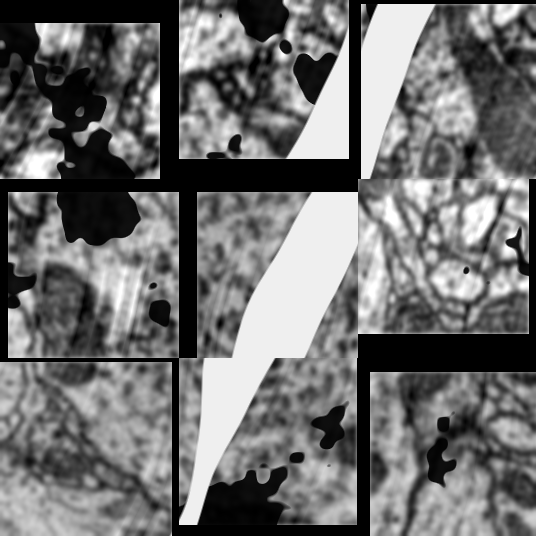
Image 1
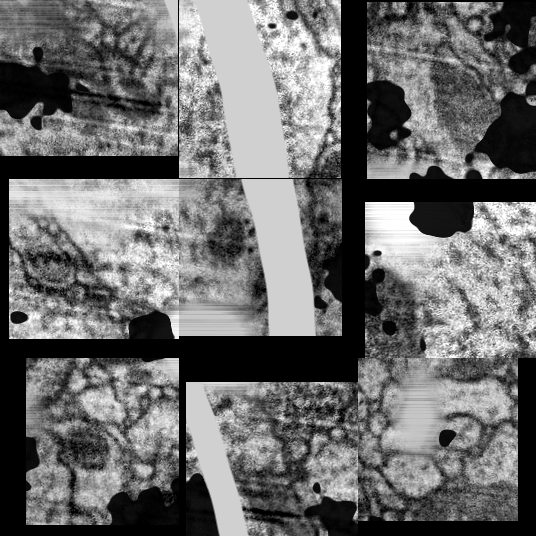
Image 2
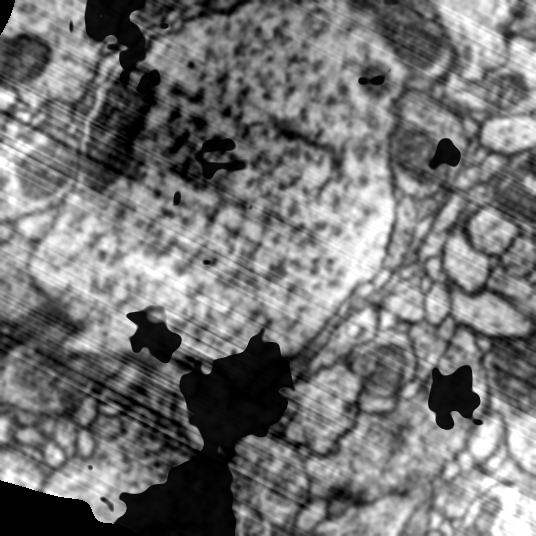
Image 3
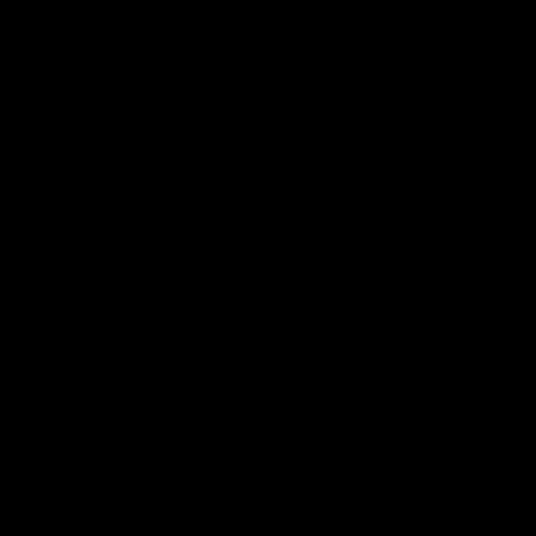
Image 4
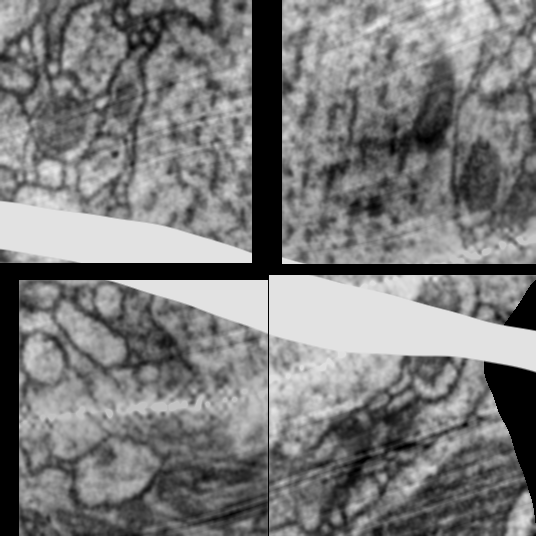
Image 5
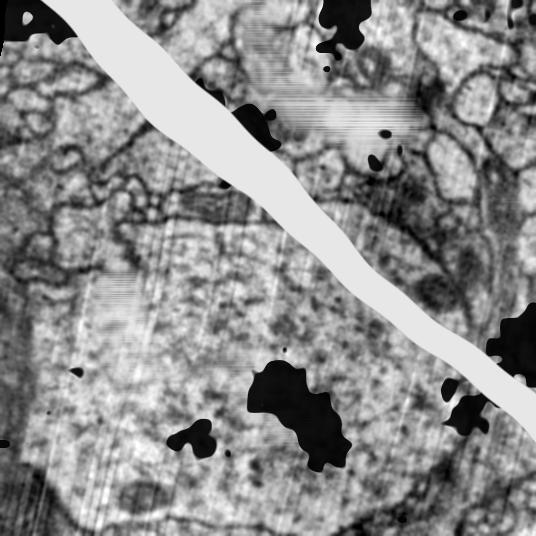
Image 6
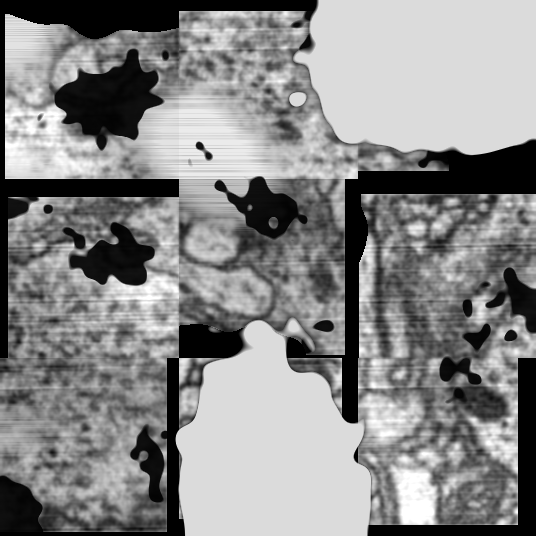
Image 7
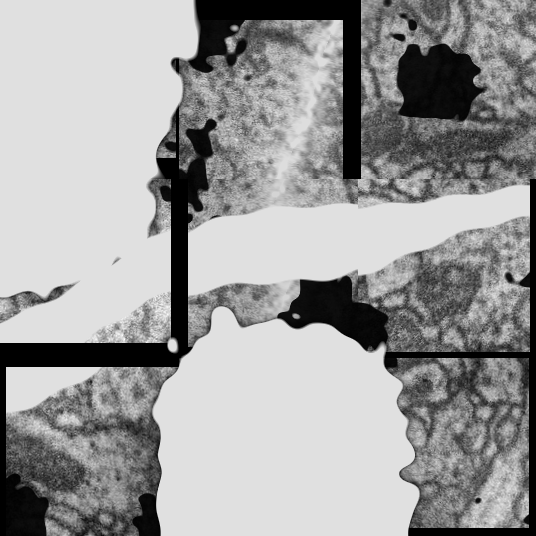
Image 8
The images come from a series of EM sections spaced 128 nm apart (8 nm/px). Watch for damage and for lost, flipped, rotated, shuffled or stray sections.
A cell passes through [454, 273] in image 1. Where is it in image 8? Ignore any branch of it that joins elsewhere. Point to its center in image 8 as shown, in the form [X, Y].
[500, 377]

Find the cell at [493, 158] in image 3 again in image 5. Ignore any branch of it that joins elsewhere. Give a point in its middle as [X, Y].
[127, 378]

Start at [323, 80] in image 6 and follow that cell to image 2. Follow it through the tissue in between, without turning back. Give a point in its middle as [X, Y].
[417, 73]

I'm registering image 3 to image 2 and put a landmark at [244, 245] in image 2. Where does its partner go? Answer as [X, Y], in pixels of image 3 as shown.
[400, 71]

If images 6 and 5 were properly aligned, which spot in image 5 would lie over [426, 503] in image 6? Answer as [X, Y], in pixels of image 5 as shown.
[370, 417]

